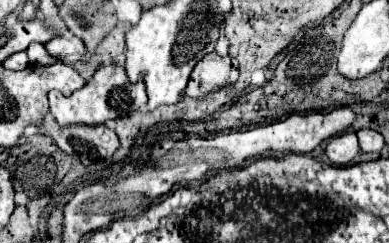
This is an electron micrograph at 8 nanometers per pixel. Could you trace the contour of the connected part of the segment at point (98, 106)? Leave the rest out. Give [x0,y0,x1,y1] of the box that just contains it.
[48,63,148,125]

